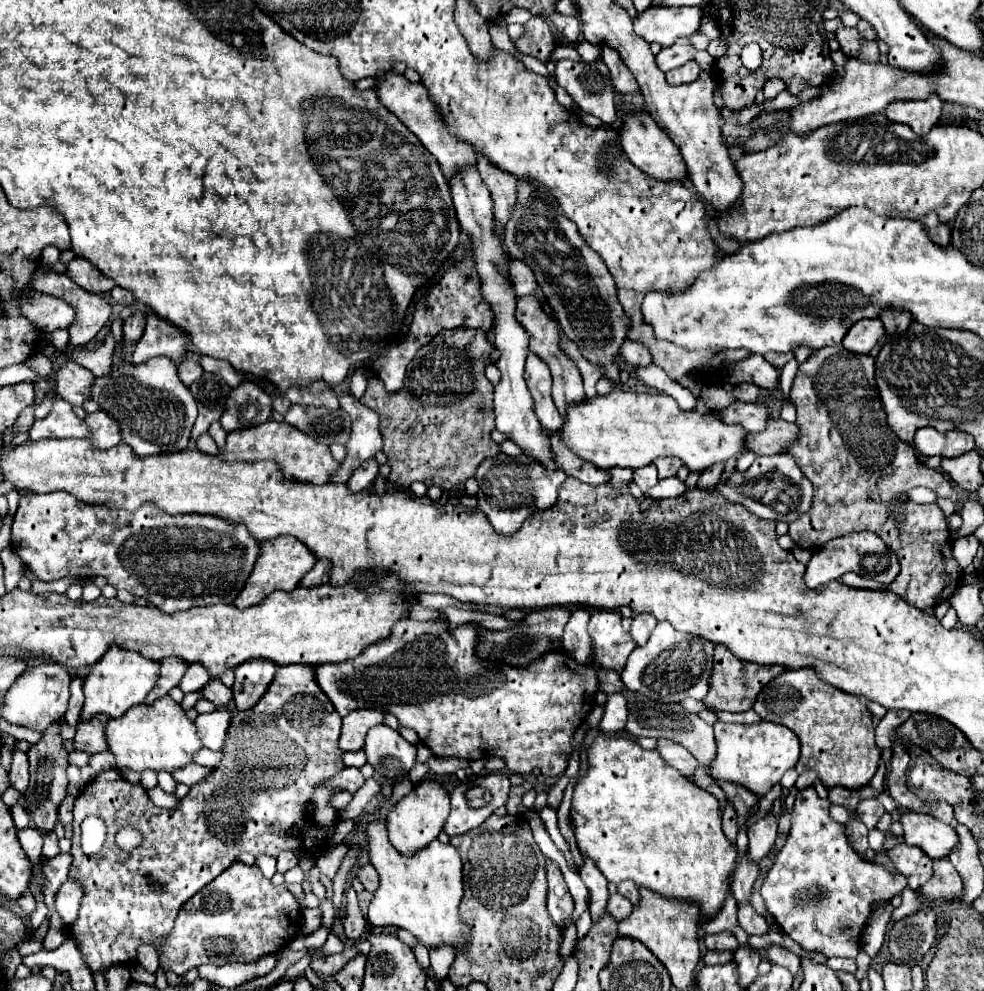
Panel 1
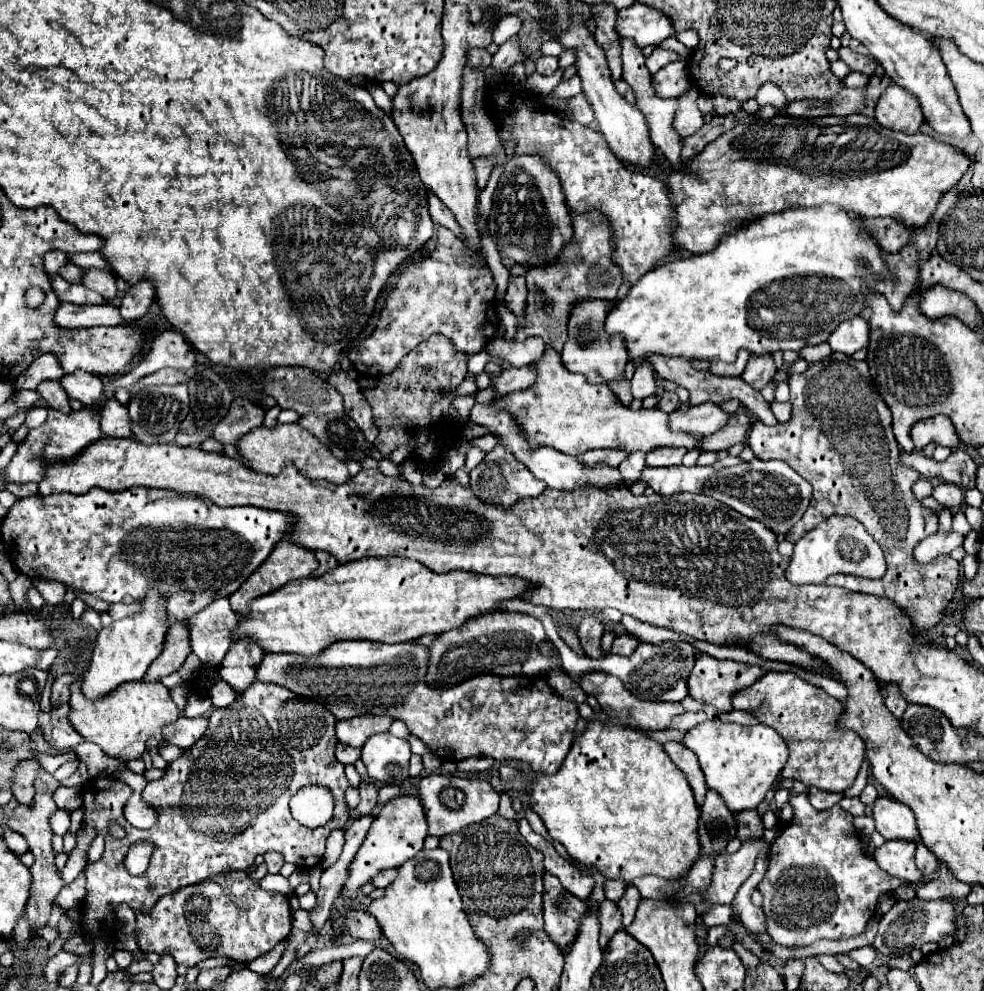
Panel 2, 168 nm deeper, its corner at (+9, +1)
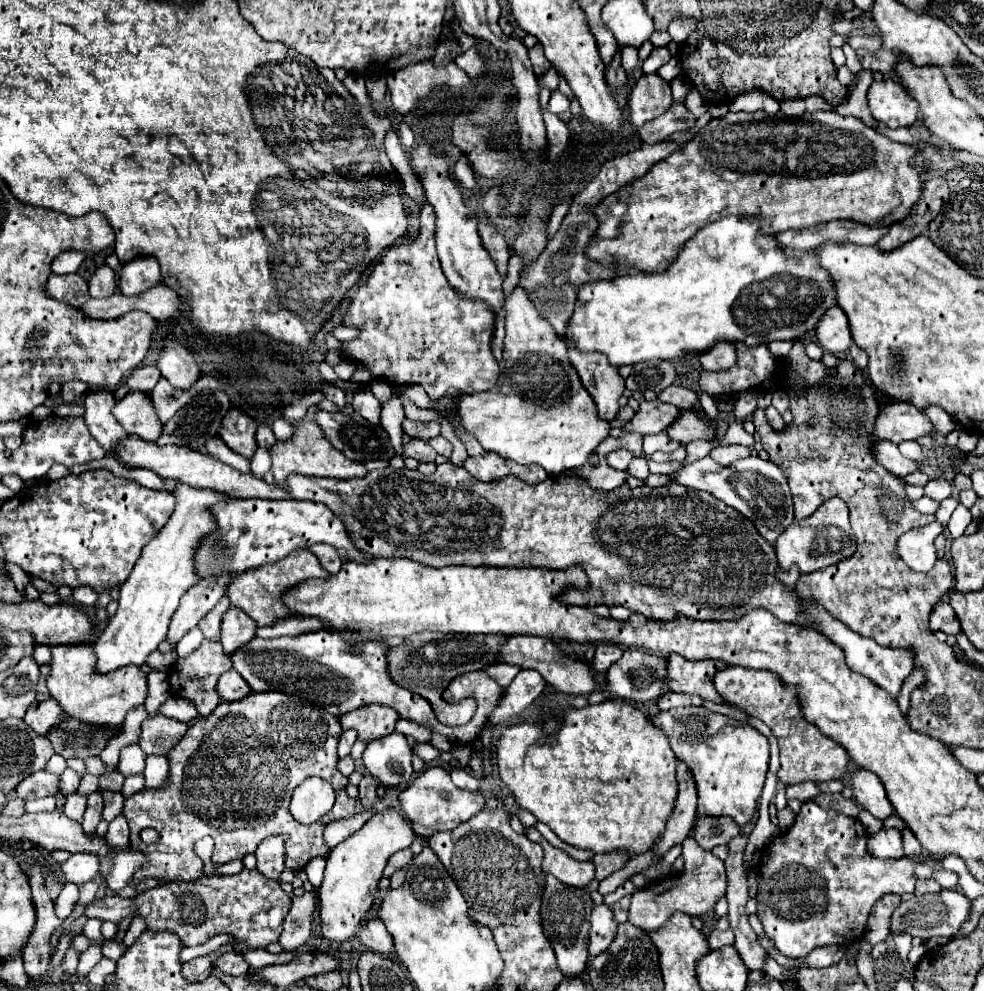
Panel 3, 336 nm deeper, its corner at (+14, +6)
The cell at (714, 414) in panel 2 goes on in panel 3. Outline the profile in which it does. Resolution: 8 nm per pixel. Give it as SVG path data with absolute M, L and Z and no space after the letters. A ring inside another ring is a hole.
M644 400L640 402L640 410L634 414L630 424L626 426L628 432L638 434L658 434L668 430L674 420L680 416L680 408L674 404L666 404L660 400Z

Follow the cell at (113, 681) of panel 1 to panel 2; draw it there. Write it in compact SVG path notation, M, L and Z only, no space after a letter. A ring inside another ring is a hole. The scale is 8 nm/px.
M149 591L147 597L141 601L139 613L125 617L121 621L113 621L111 627L99 631L93 647L93 659L89 669L83 677L83 695L89 699L99 699L111 693L125 681L139 681L143 679L149 665L161 655L167 635L167 625L163 619L169 615L165 597L157 591Z

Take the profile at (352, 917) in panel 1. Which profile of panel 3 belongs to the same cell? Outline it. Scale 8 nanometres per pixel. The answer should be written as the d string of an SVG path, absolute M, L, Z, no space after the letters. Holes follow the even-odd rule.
M370 918L362 924L360 928L360 942L364 944L366 950L376 952L376 954L392 954L394 952L394 944L390 940L390 934L386 930L386 926L382 924L380 918Z

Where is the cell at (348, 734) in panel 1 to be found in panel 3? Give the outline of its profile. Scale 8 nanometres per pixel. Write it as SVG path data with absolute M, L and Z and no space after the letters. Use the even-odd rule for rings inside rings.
M370 704L366 708L358 708L356 712L342 714L340 724L342 730L354 728L358 732L358 740L370 742L394 732L394 724L398 718L400 716L392 708Z

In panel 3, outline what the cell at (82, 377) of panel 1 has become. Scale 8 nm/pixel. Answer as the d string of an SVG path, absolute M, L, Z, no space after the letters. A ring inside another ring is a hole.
M90 390L84 396L84 408L86 408L84 420L86 420L86 426L88 426L90 434L96 438L96 442L106 452L112 452L112 446L116 444L116 440L126 436L124 428L110 414L114 404L116 404L114 394L110 394L106 390Z

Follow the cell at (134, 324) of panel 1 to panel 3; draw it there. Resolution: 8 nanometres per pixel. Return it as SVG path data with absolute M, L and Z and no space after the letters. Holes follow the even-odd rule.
M136 258L130 264L122 266L118 290L124 296L138 296L160 284L160 268L152 258Z

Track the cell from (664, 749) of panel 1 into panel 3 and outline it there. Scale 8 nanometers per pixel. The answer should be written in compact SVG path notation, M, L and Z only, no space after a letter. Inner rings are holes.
M678 760L678 796L676 796L676 808L674 816L670 816L670 824L666 826L666 836L658 840L658 856L664 856L668 848L674 844L680 844L692 830L692 824L696 820L696 782L692 778L690 768Z

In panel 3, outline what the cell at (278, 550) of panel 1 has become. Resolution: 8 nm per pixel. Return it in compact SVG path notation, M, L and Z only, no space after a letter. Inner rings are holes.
M294 550L288 556L284 556L282 560L274 562L274 564L266 564L262 568L252 568L250 572L244 572L242 576L236 576L232 580L232 584L228 586L228 598L230 598L230 606L246 612L258 626L268 626L274 620L280 618L288 618L286 608L282 608L280 602L280 594L292 586L296 586L298 582L306 580L306 578L326 578L328 572L320 566L318 558L310 552L310 550Z

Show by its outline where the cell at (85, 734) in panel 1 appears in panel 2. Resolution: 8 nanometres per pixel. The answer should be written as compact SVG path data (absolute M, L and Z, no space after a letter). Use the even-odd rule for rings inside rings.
M63 703L59 707L53 707L51 711L41 711L39 715L39 731L43 739L53 745L55 749L71 749L77 743L83 743L85 739L73 729L73 725L67 719L69 705Z

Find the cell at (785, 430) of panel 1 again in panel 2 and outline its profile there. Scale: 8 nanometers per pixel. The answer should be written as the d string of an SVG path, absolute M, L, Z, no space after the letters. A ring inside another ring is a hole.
M745 411L733 413L723 429L719 429L713 435L707 435L707 437L699 439L699 449L701 451L723 451L723 449L733 447L735 443L743 443L745 433L751 427L751 421L753 419Z

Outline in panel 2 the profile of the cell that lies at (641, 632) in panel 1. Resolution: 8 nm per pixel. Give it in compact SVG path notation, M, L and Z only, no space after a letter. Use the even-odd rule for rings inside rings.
M625 633L625 635L615 637L611 653L615 653L615 655L631 655L637 645L639 645L639 639L633 637L631 633Z

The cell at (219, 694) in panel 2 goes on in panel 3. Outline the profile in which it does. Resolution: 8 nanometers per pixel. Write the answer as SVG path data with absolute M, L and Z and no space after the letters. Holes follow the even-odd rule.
M228 670L220 676L218 684L216 684L216 692L222 700L242 700L244 696L248 696L252 690L250 686L244 682L244 678L236 672L236 670Z

